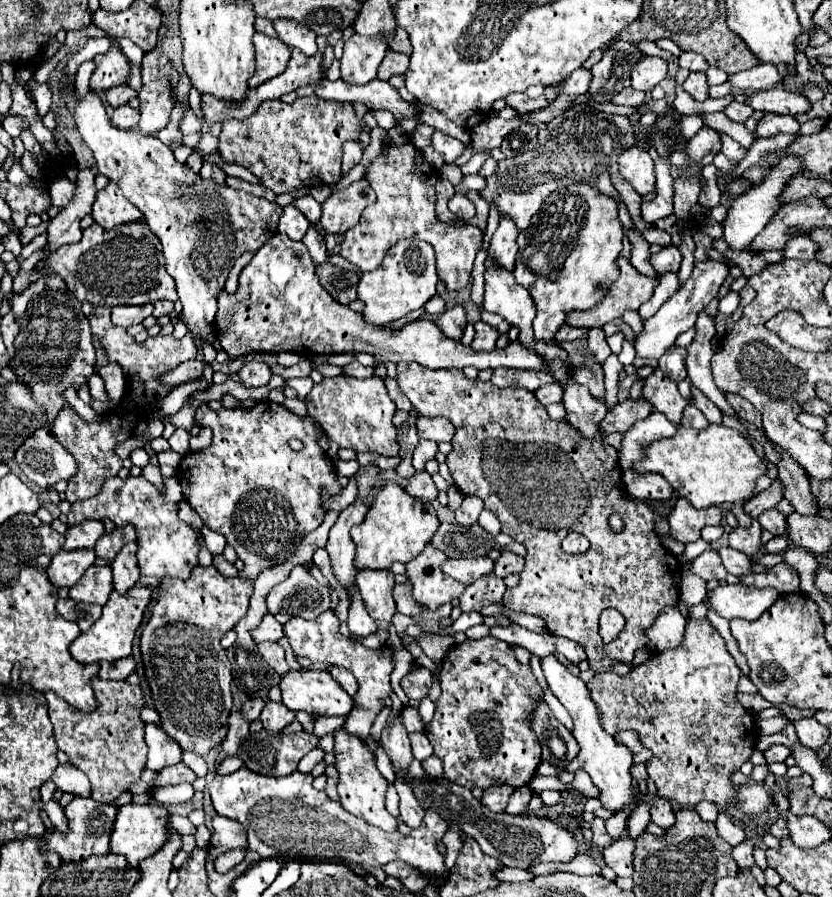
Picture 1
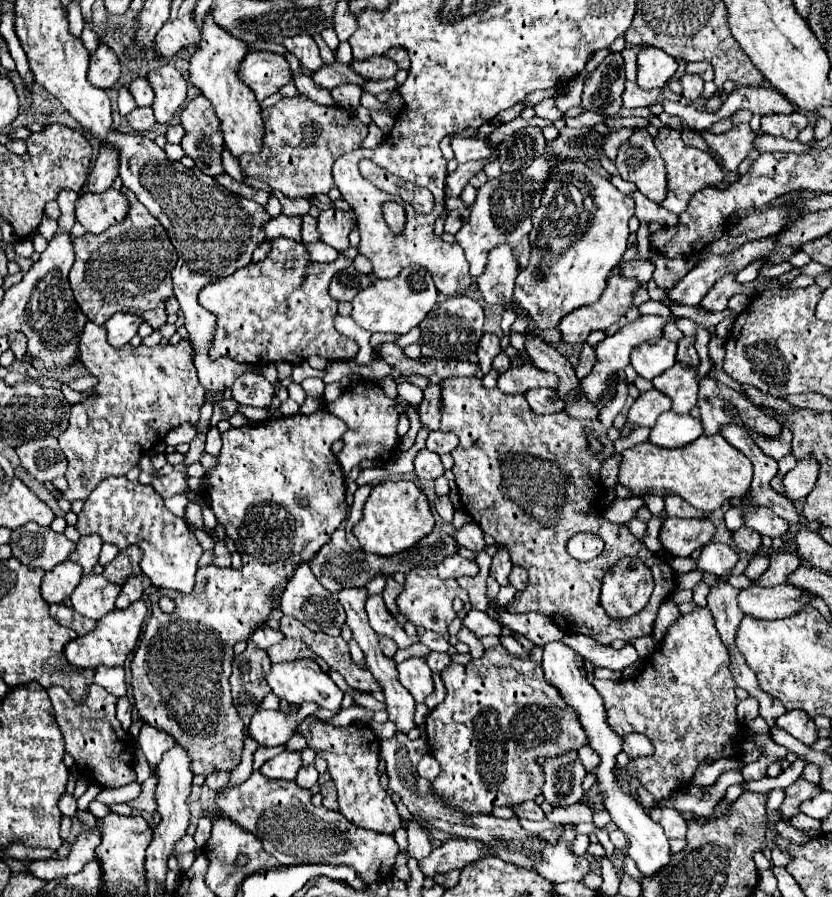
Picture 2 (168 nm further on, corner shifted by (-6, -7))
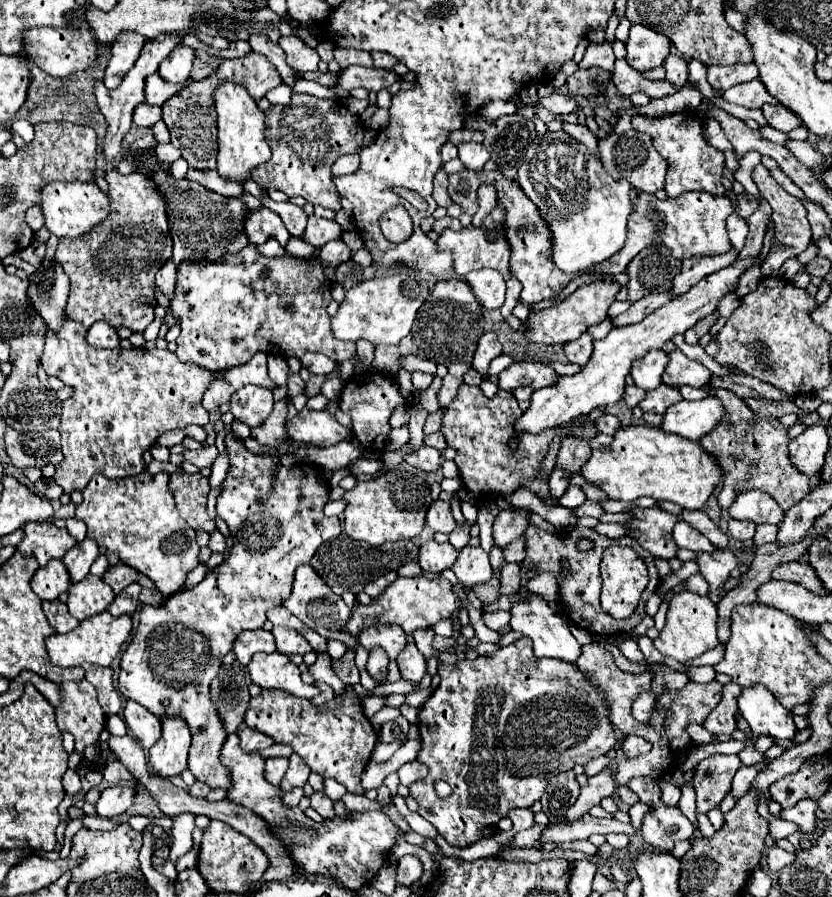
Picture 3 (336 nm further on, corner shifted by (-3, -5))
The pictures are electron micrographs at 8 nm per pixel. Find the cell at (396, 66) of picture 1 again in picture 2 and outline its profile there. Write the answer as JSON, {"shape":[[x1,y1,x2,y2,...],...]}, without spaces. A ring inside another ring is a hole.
{"shape":[[373,56,371,60,367,62,357,62,357,60,351,60,351,68,361,74,365,80,373,80,373,82,379,82,379,80,389,80,395,76,395,72,399,70,399,66,389,60,387,56]]}

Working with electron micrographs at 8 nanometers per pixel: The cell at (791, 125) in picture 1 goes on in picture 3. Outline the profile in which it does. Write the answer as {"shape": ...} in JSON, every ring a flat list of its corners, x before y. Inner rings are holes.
{"shape":[[764,104,762,112,768,124,780,132,790,132,800,126,800,118,796,118,796,114,782,104]]}

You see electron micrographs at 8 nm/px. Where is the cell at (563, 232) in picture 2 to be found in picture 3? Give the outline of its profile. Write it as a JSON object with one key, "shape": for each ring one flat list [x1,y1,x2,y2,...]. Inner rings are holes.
{"shape":[[564,130,558,132,544,132,534,142,530,142,524,162,518,168,518,182,522,190,532,198,532,202,540,208,540,216,548,222,554,246,552,246,552,260,560,270,564,272,580,272,584,268,590,268,594,264,600,264,614,256,626,240,626,218,632,212,632,204,628,198,630,184,626,180,614,180,602,166,600,158,588,148,574,140]]}

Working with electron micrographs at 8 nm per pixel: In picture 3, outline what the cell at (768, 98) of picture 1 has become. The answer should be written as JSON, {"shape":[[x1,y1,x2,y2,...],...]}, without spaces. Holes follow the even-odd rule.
{"shape":[[758,78,728,88,722,94,722,98,726,102,732,102,732,104,738,104,738,106,744,106,744,108,762,108,766,102,776,104,776,98,772,98,768,94,768,90,764,88,764,84]]}

